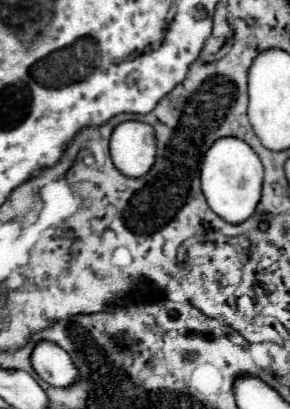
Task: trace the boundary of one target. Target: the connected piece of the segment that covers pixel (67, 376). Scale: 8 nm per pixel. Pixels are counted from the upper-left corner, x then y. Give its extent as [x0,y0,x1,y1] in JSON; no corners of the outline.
[32,342,80,388]

